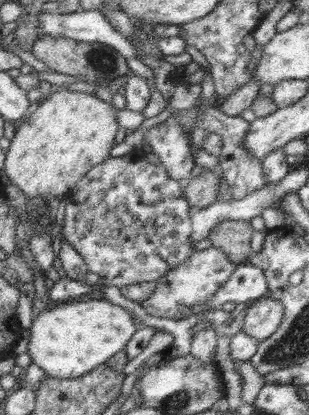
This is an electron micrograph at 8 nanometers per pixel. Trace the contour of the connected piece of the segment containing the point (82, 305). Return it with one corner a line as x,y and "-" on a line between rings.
92,297
86,302
64,302
55,307
44,308
33,318
32,327
30,327
28,355
34,365
38,365
45,371
47,377
72,379
83,376
91,369
105,364
115,353
124,350
130,338
138,329
141,329
141,326
135,325
130,314
126,309
112,304
102,297

